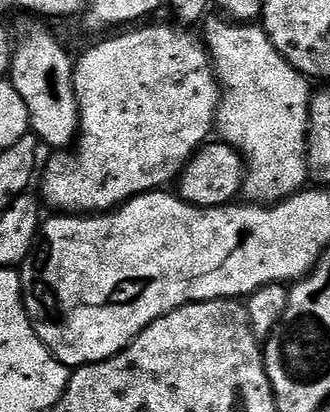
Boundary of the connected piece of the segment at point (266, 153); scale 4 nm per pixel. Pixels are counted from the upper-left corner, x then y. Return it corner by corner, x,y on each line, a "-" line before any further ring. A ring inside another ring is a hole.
209,19
202,31
221,90
214,132
244,158
243,195
257,204
275,204
301,191
310,180
306,157
308,107
313,89
308,88
309,77
294,70
294,66
278,54
274,42
270,42
259,23
221,19

